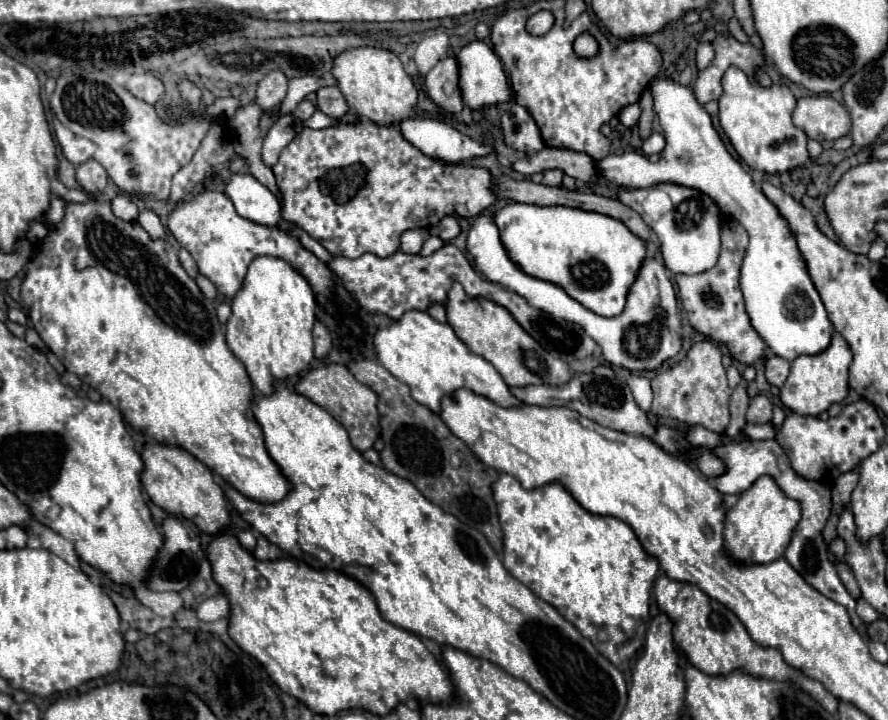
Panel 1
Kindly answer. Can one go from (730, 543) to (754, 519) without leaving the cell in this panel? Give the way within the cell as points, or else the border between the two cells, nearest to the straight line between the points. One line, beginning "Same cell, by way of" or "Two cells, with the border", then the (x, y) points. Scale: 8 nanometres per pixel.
Same cell, by way of (733, 542)

